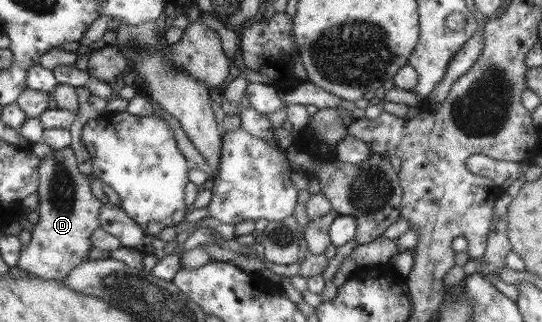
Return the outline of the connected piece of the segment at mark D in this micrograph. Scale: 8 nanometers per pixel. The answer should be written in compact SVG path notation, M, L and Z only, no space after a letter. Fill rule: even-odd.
M66 146L52 150L39 166L39 220L31 230L31 240L23 247L19 268L46 280L63 280L71 270L87 261L88 238L100 227L99 212L103 205L92 195L89 178L78 171L74 152Z

